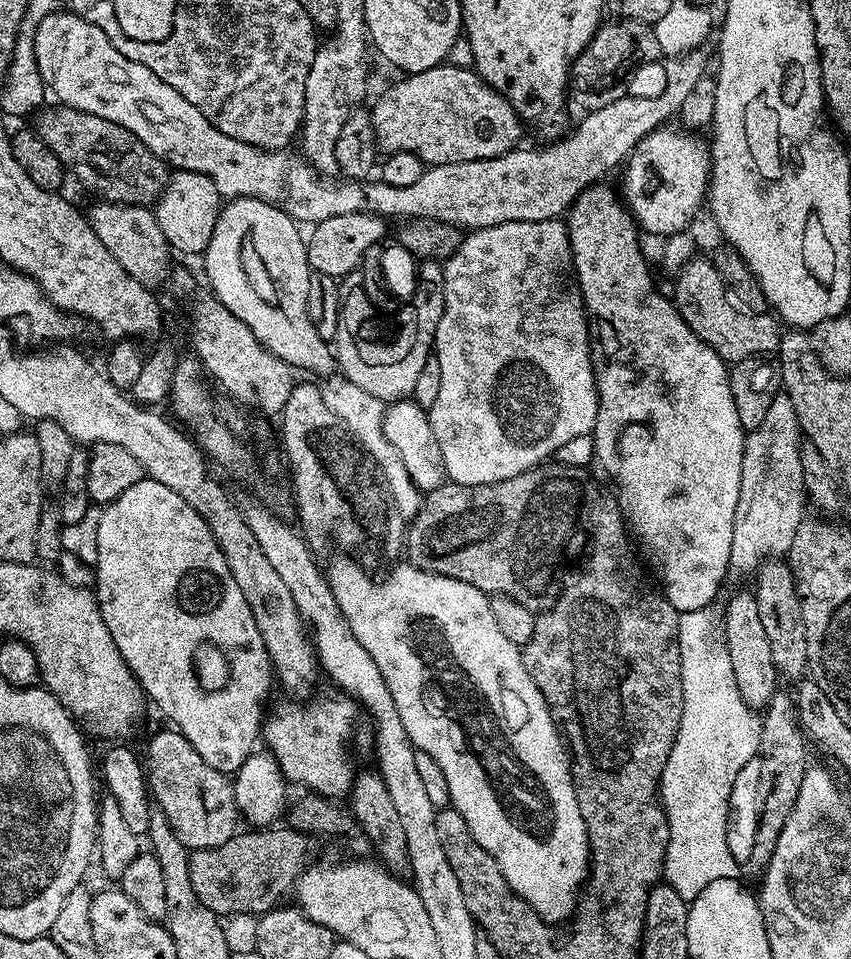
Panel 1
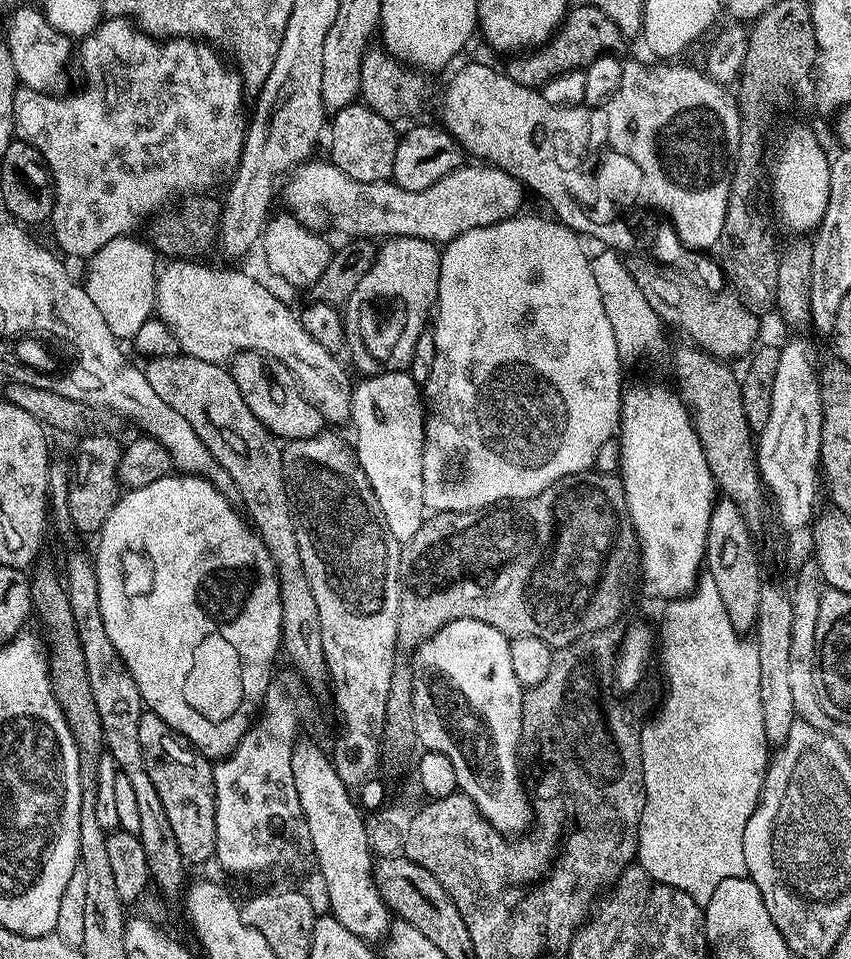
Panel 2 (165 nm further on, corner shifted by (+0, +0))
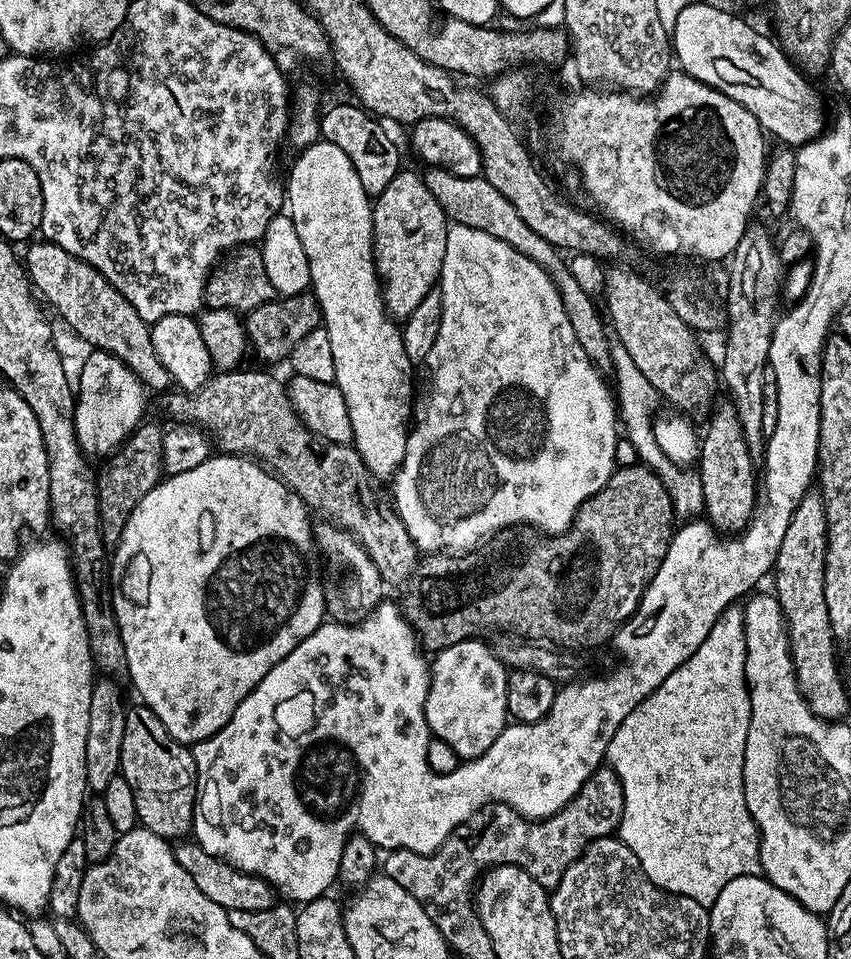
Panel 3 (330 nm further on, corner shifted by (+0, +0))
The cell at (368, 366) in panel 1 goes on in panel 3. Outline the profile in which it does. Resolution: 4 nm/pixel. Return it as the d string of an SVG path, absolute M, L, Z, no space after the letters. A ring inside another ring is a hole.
M401 170L382 190L382 194L375 197L372 206L372 249L376 260L376 273L380 276L382 291L384 294L384 308L388 315L397 322L402 322L437 287L440 271L442 270L442 258L446 258L446 234L450 221L445 216L442 206L426 190L426 182L418 171L408 172Z

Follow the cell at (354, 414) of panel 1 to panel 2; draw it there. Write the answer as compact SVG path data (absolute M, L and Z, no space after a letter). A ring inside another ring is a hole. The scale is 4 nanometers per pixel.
M176 258L168 265L159 269L156 277L156 303L155 315L162 322L166 322L166 326L170 326L170 330L174 330L174 334L180 343L180 352L186 356L193 356L194 358L202 358L202 362L214 362L215 364L224 364L231 361L232 357L236 355L237 351L242 352L260 352L263 356L273 356L278 362L282 362L282 366L286 366L290 370L290 374L295 378L296 383L300 386L300 391L303 392L304 397L309 400L320 413L323 414L325 421L329 425L344 424L347 425L352 419L352 389L354 387L353 377L348 377L348 372L339 364L337 353L326 350L326 346L322 346L311 334L306 334L306 330L302 326L299 315L294 311L291 312L270 289L264 284L259 284L252 276L247 276L244 272L231 272L228 268L220 268L215 272L212 268L207 268L206 265L200 264L204 262L197 262L192 258Z

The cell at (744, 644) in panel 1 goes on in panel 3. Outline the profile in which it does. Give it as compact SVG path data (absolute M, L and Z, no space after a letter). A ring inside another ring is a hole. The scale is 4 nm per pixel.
M731 402L723 403L717 403L711 409L713 412L708 420L708 429L704 434L702 432L702 439L699 441L698 475L704 499L702 512L717 532L739 534L752 520L752 513L758 503L758 470L752 466L754 457L746 446L742 422L738 422L734 406Z

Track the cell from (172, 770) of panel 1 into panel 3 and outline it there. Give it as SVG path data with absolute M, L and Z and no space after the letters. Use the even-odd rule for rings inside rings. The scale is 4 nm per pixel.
M129 707L124 717L126 731L122 734L119 775L130 782L138 821L163 840L183 841L191 833L196 809L196 763L192 749L187 744L178 743L149 708Z

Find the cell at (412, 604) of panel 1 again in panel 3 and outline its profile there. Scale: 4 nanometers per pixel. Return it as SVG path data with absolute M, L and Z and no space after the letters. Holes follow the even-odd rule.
M473 638L454 642L454 646L446 646L435 653L430 660L428 674L428 693L426 694L426 722L429 733L435 739L446 742L454 754L458 754L461 761L478 758L502 734L502 730L509 723L508 707L506 706L506 686L508 685L509 669L492 653L483 639Z

